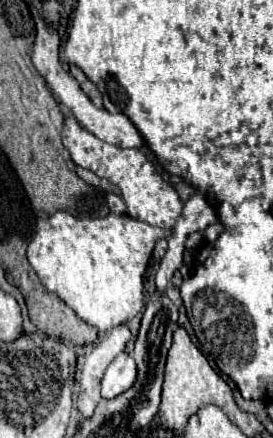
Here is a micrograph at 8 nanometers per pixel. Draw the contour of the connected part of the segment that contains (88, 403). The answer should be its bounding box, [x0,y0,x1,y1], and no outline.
[78,324,132,418]

